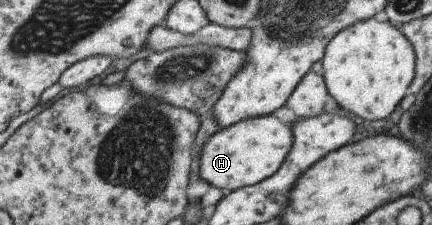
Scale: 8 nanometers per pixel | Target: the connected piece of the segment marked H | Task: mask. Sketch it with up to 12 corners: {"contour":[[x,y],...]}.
{"contour":[[268,114],[219,128],[197,179],[227,193],[272,175],[292,145]]}

